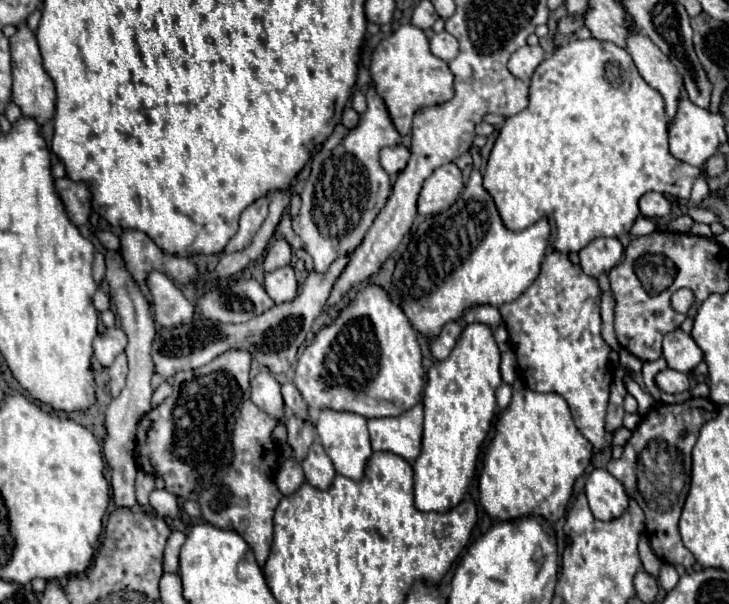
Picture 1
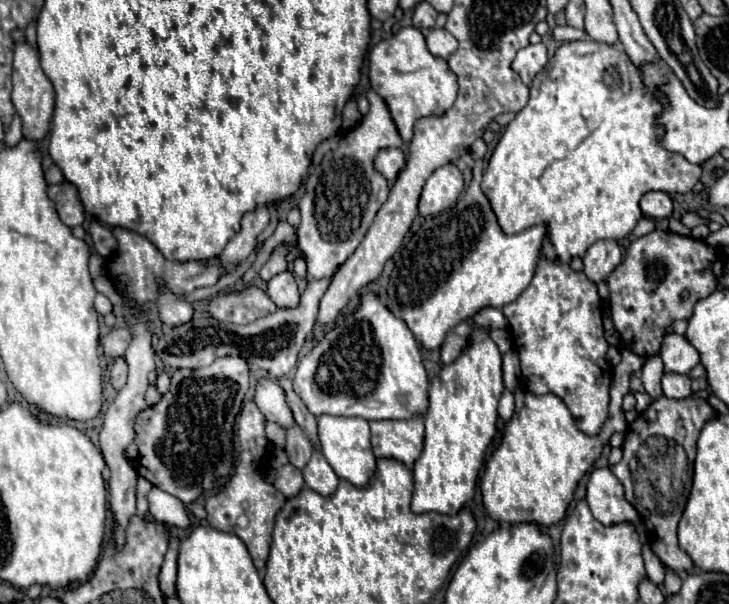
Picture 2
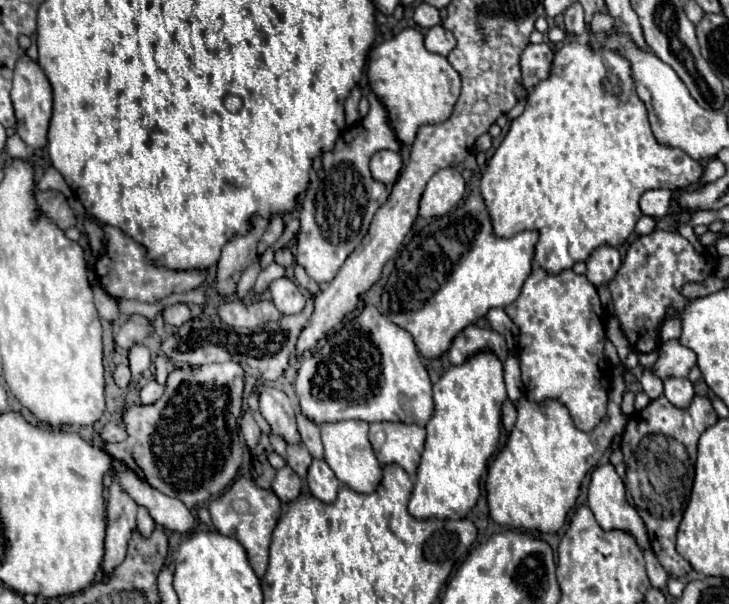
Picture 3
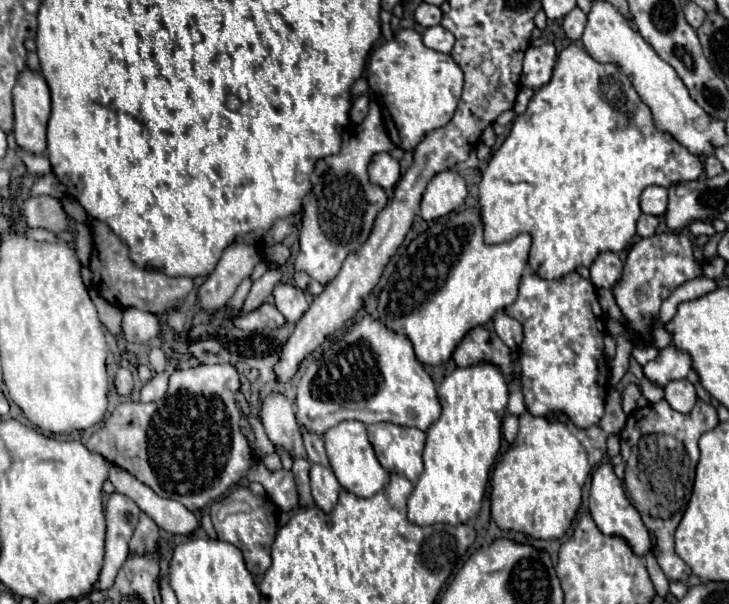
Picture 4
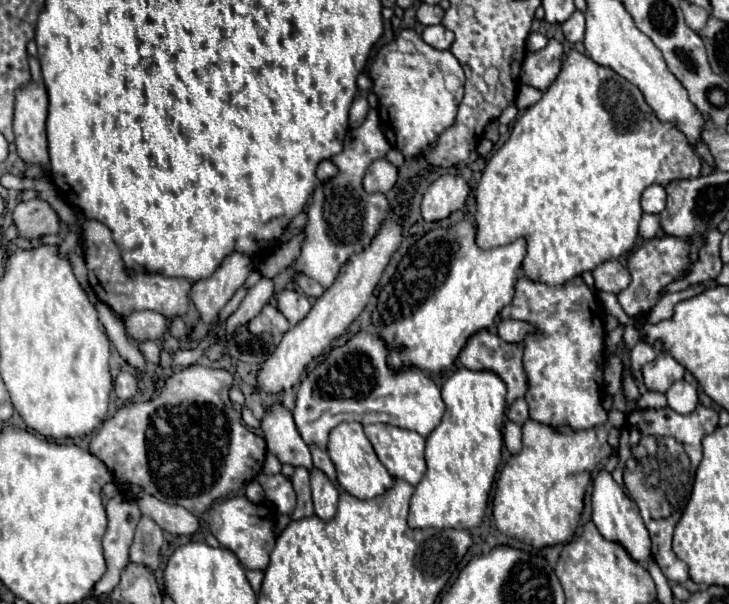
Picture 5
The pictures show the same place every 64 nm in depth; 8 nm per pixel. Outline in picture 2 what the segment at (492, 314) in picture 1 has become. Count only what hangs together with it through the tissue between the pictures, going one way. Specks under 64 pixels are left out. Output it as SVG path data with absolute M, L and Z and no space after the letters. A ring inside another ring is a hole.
M484 308L484 310L480 310L474 316L474 322L480 328L486 328L486 330L492 330L492 328L504 328L506 330L508 328L508 320L502 314L502 310L498 310L498 308Z

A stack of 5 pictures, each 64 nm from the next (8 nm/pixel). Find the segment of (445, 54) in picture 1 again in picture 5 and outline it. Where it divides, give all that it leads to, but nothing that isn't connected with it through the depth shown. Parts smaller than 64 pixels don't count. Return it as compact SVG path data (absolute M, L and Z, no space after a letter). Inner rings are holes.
M434 24L434 26L424 28L422 38L426 44L430 44L436 50L448 50L454 40L454 34L448 28L444 28L442 24Z

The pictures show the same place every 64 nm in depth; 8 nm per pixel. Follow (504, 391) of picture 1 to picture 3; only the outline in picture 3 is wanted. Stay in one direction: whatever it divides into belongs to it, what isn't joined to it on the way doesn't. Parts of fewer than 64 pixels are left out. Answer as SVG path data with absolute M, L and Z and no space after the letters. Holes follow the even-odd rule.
M506 400L504 406L502 406L502 424L506 428L506 434L510 434L514 424L516 424L516 408L512 406L510 400Z

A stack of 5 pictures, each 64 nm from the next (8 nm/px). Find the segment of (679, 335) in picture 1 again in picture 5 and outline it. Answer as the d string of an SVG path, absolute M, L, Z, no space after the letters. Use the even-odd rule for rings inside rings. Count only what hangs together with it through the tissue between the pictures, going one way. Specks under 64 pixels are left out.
M660 352L652 362L648 362L644 368L642 368L642 374L644 374L644 384L650 392L660 392L660 394L666 394L668 388L684 376L684 368L668 354Z

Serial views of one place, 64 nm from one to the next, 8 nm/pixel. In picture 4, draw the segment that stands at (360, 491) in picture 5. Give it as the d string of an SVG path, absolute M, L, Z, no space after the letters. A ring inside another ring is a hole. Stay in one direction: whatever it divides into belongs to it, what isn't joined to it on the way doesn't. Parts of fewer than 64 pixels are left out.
M340 422L338 426L330 428L324 434L324 444L326 444L326 454L330 458L332 472L344 490L348 490L360 498L370 498L388 484L390 476L380 466L380 462L372 450L372 444L368 442L366 426L362 422Z

